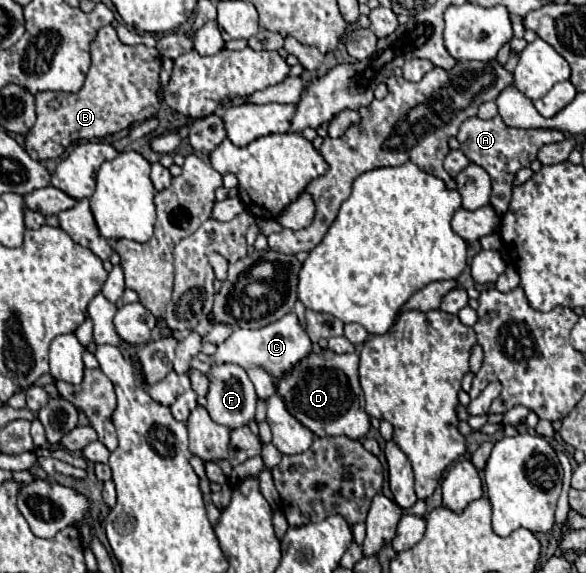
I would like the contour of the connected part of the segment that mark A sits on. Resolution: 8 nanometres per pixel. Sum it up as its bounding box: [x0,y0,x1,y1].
[456,116,564,216]

